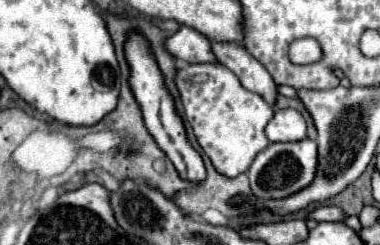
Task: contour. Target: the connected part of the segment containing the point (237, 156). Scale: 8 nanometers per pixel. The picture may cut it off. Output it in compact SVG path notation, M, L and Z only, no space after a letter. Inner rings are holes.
M220 62L186 64L184 68L176 70L174 82L182 98L186 120L216 170L230 178L246 172L256 154L268 146L264 126L274 116L268 102L256 92L246 90L234 72Z

